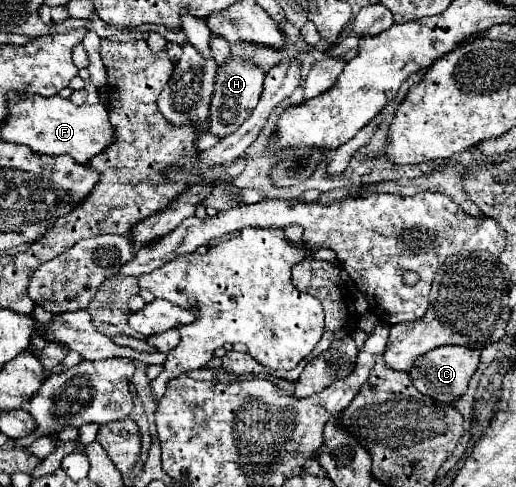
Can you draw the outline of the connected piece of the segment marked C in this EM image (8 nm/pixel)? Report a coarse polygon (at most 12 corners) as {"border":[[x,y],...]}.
{"border":[[436,347],[410,377],[424,395],[452,403],[478,369],[480,351]]}

